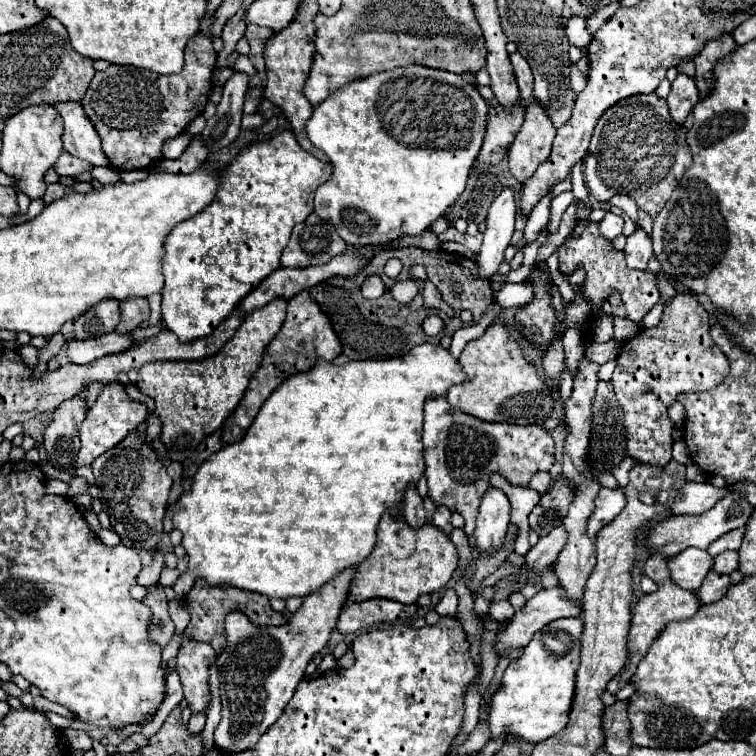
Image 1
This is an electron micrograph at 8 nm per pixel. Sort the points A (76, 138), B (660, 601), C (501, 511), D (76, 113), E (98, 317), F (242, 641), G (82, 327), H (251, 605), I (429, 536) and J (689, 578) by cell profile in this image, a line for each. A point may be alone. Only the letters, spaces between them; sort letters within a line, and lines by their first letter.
A D
B
C
E G
F
H
I
J

